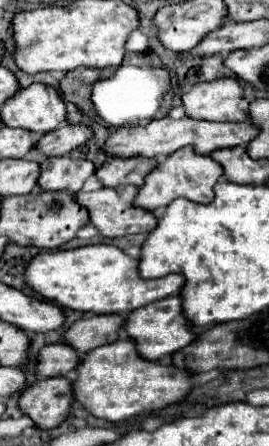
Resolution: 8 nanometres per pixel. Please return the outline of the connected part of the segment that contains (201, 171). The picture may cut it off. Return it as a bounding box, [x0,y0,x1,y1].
[134,146,224,210]

